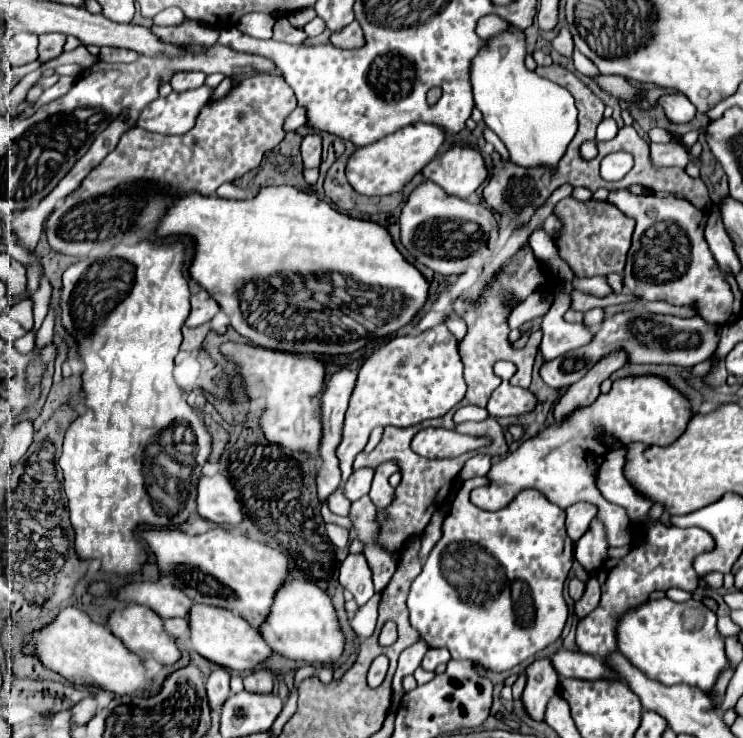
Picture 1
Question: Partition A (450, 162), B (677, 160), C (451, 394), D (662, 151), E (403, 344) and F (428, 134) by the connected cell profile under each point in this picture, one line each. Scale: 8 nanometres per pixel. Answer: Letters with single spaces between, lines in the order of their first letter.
A
B D
C E
F

